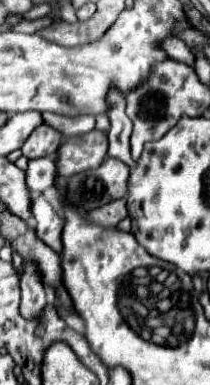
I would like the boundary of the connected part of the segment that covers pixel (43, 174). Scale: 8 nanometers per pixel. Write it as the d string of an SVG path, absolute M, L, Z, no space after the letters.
M50 157L32 159L26 169L26 185L32 193L42 193L44 189L54 185L54 175L56 175L56 165Z

